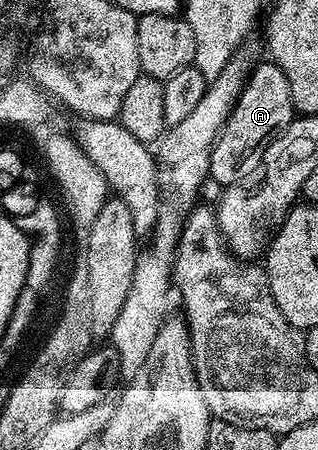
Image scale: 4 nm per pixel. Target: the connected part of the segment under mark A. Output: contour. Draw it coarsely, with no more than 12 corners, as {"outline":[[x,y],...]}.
{"outline":[[251,68],[210,148],[218,187],[257,173],[296,116],[284,71]]}

